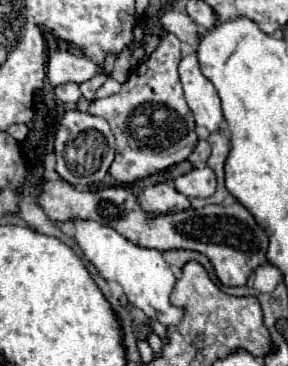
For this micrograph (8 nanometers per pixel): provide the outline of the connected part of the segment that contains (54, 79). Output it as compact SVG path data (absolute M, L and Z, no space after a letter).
M48 47L48 63L46 63L46 75L50 79L50 85L56 87L60 83L84 83L92 79L102 69L84 55L74 55L66 49Z

